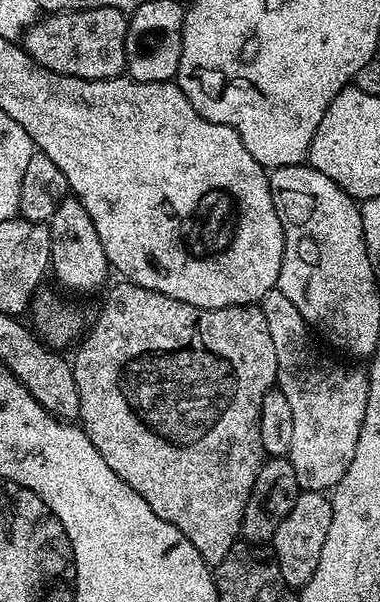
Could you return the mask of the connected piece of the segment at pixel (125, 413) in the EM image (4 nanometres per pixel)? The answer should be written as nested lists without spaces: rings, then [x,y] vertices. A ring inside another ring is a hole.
[[[119,281],[119,284],[108,293],[95,324],[92,327],[90,324],[85,338],[78,347],[79,352],[76,353],[75,359],[73,358],[73,366],[77,381],[77,397],[81,399],[79,419],[84,433],[89,437],[89,441],[93,441],[97,453],[105,457],[109,469],[113,469],[113,473],[117,473],[117,477],[121,477],[121,481],[125,481],[129,489],[137,489],[137,493],[141,493],[141,497],[149,501],[149,509],[153,509],[157,517],[169,521],[169,525],[177,525],[177,529],[181,529],[181,533],[185,533],[189,541],[193,541],[193,549],[201,553],[207,564],[214,565],[225,561],[225,557],[229,557],[235,544],[240,542],[245,505],[249,501],[249,493],[253,493],[253,481],[257,481],[257,473],[265,458],[259,440],[261,401],[265,401],[265,393],[273,390],[279,378],[277,352],[273,349],[273,337],[269,337],[269,325],[265,322],[262,306],[198,307],[162,295],[160,291],[150,291],[127,281]]]

